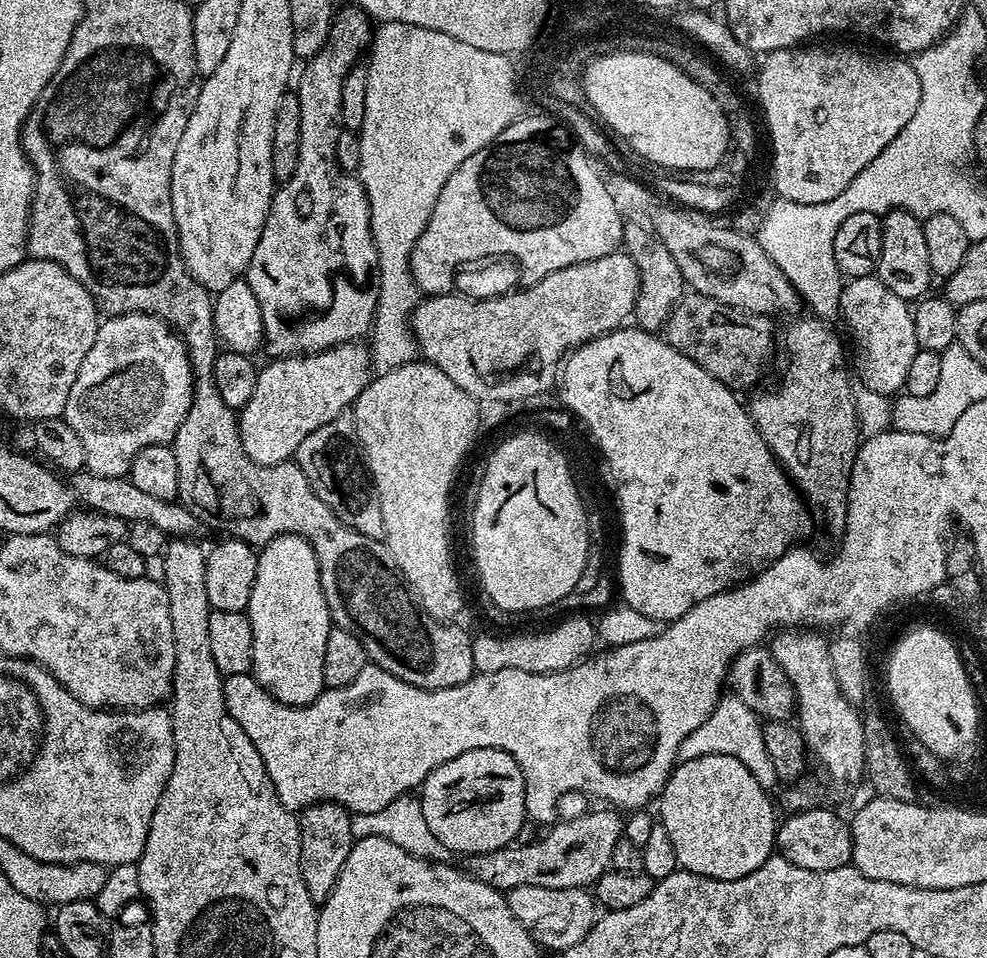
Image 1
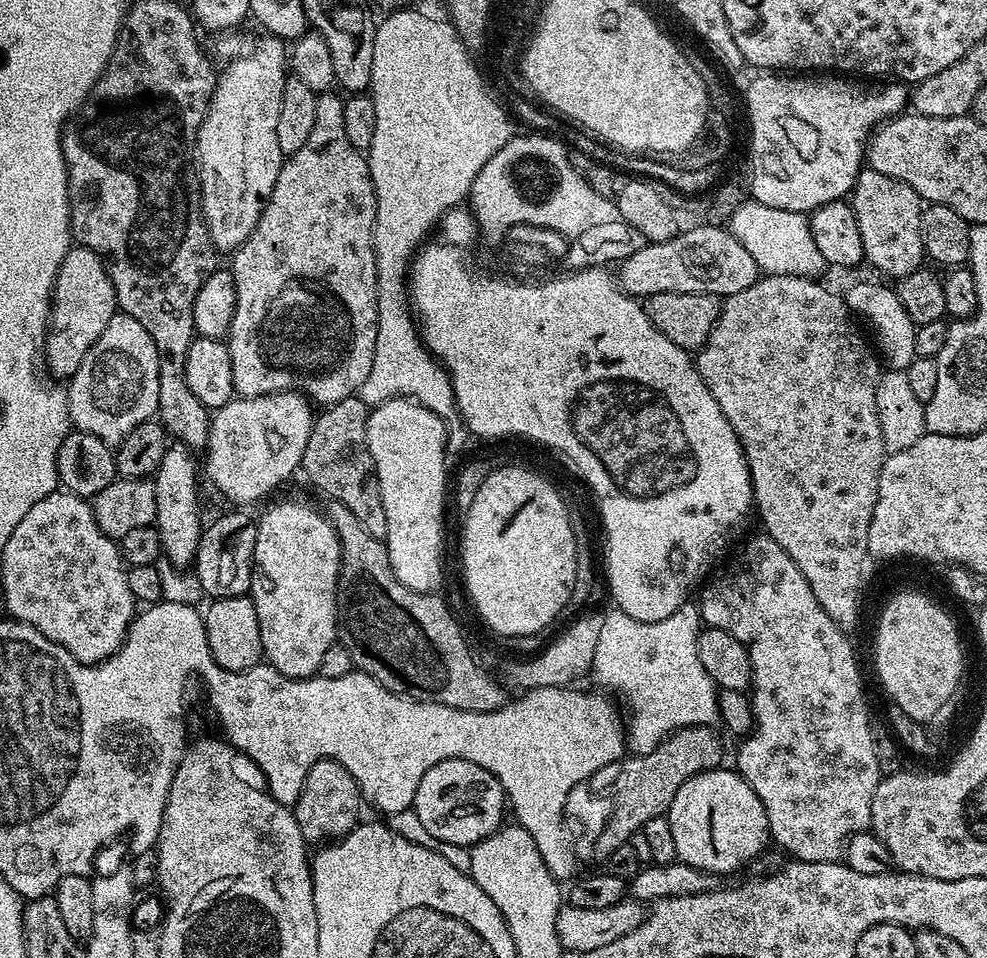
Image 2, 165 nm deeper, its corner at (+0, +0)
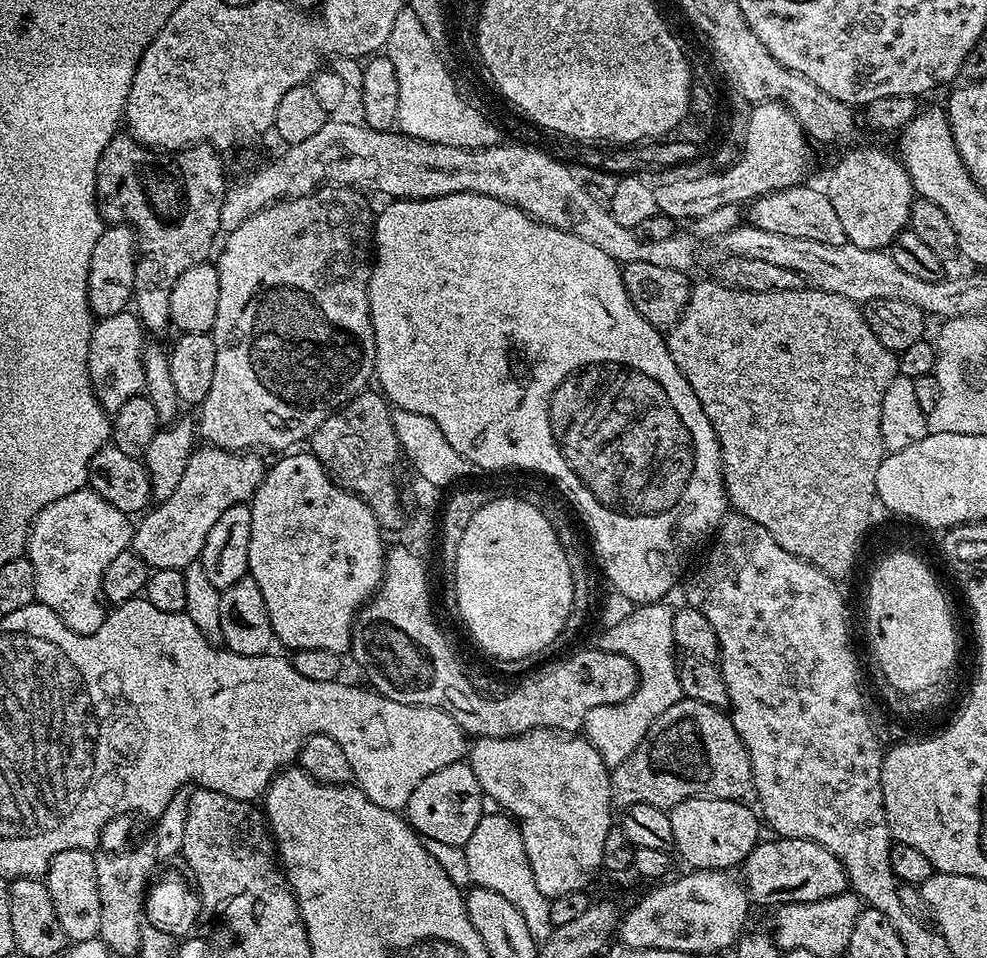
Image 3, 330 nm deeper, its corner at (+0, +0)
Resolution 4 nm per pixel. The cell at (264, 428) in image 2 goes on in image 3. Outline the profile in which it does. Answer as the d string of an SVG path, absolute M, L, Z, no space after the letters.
M197 447L192 457L186 462L182 482L178 482L174 494L170 494L170 498L159 501L151 510L145 511L139 517L140 524L138 520L135 525L130 548L147 562L149 569L178 568L182 570L186 566L197 563L202 546L206 542L206 534L210 534L210 526L214 526L214 522L218 522L218 518L222 518L222 514L226 514L230 506L248 504L252 495L256 493L256 487L262 482L266 471L266 463L264 464L263 458L260 457L263 455L252 450L242 453L228 452L224 448L203 447Z

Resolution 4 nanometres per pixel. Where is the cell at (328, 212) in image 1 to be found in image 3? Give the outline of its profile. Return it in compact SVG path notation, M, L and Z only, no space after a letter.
M321 186L315 192L309 193L308 196L294 196L277 200L276 203L263 208L261 212L255 212L250 218L246 218L246 222L242 222L236 228L231 229L223 237L224 249L215 257L214 263L218 270L218 314L214 318L214 326L210 333L216 353L214 354L214 382L210 382L210 394L206 394L203 404L199 405L200 420L198 419L198 432L201 437L204 436L209 445L214 448L224 448L228 452L242 452L249 450L264 450L260 448L284 448L280 450L288 450L299 440L307 441L314 434L314 430L318 430L318 426L322 426L324 419L330 414L334 414L337 410L344 407L349 400L352 400L360 392L365 391L369 387L370 381L373 379L376 371L376 347L374 346L374 326L372 325L372 314L370 312L370 298L368 297L368 283L372 277L372 265L374 263L374 208L368 205L369 197L365 193L354 189L345 188L343 186Z

